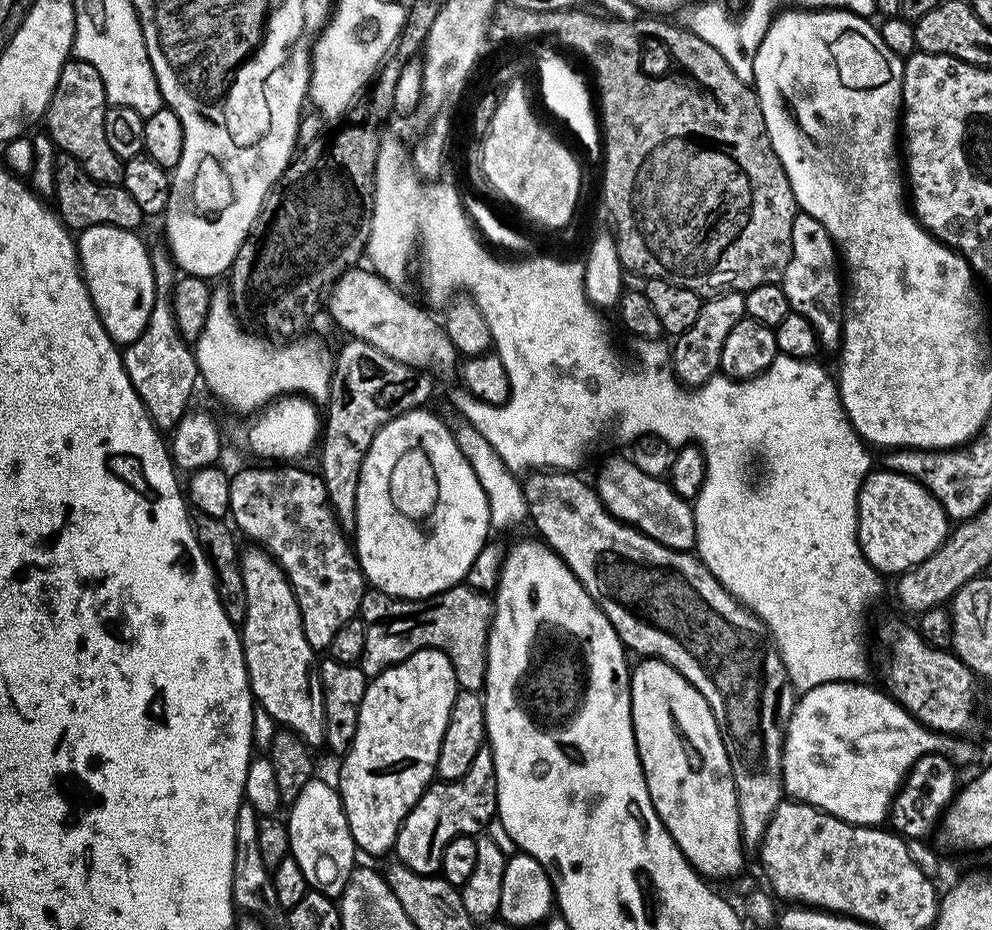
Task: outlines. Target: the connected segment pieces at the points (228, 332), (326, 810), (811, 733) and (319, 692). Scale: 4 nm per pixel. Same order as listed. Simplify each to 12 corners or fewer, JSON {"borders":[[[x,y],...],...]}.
{"borders":[[[213,287],[194,343],[202,384],[249,414],[327,401],[332,366],[301,338],[240,328]],[[339,791],[289,805],[289,853],[309,887],[344,891],[358,854]],[[864,682],[814,686],[784,790],[880,826],[928,728]],[[240,557],[242,625],[257,705],[324,744],[324,691],[286,574]]]}

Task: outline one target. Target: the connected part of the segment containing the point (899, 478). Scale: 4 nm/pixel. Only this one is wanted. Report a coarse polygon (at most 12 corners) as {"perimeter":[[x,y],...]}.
{"perimeter":[[918,481],[860,483],[860,549],[881,574],[942,547],[950,521]]}

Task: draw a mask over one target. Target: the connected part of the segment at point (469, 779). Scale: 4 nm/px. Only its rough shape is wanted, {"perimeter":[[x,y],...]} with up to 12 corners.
{"perimeter":[[491,747],[462,778],[433,782],[406,814],[395,859],[440,871],[455,836],[496,815]]}

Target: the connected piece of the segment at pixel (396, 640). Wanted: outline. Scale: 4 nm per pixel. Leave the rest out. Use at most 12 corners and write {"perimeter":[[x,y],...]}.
{"perimeter":[[464,582],[422,600],[369,587],[360,669],[418,650],[450,658],[457,685],[486,678],[493,597]]}

